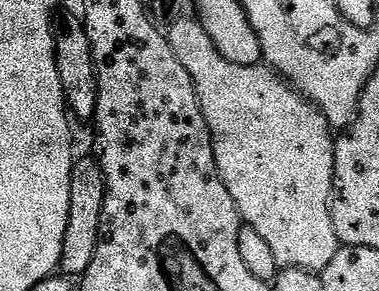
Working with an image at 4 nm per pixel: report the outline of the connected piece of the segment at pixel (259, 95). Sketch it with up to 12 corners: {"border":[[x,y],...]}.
{"border":[[168,26],[239,217],[282,269],[340,247],[336,137],[265,63]]}

